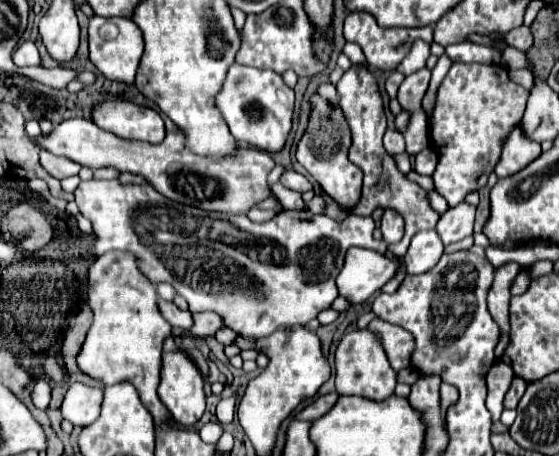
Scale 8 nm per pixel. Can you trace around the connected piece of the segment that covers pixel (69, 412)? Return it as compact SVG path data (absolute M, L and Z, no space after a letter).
M79 382L67 390L61 410L65 420L73 422L75 426L87 426L99 418L101 402L103 402L103 388Z

